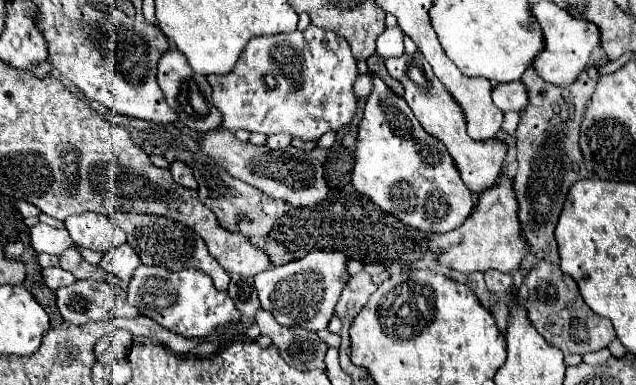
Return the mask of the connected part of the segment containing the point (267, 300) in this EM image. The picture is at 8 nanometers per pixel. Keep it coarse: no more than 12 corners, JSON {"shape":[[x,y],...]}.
{"shape":[[315,250],[254,276],[283,326],[325,330],[347,254]]}

